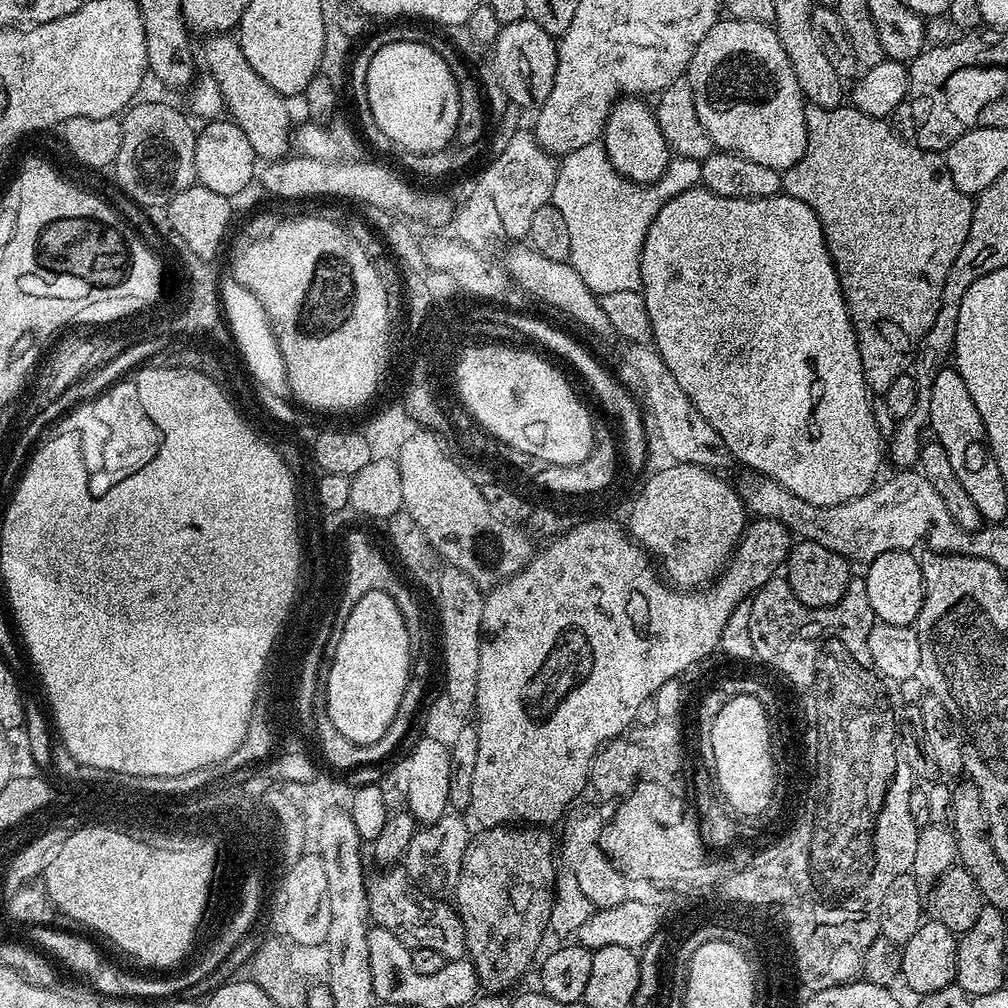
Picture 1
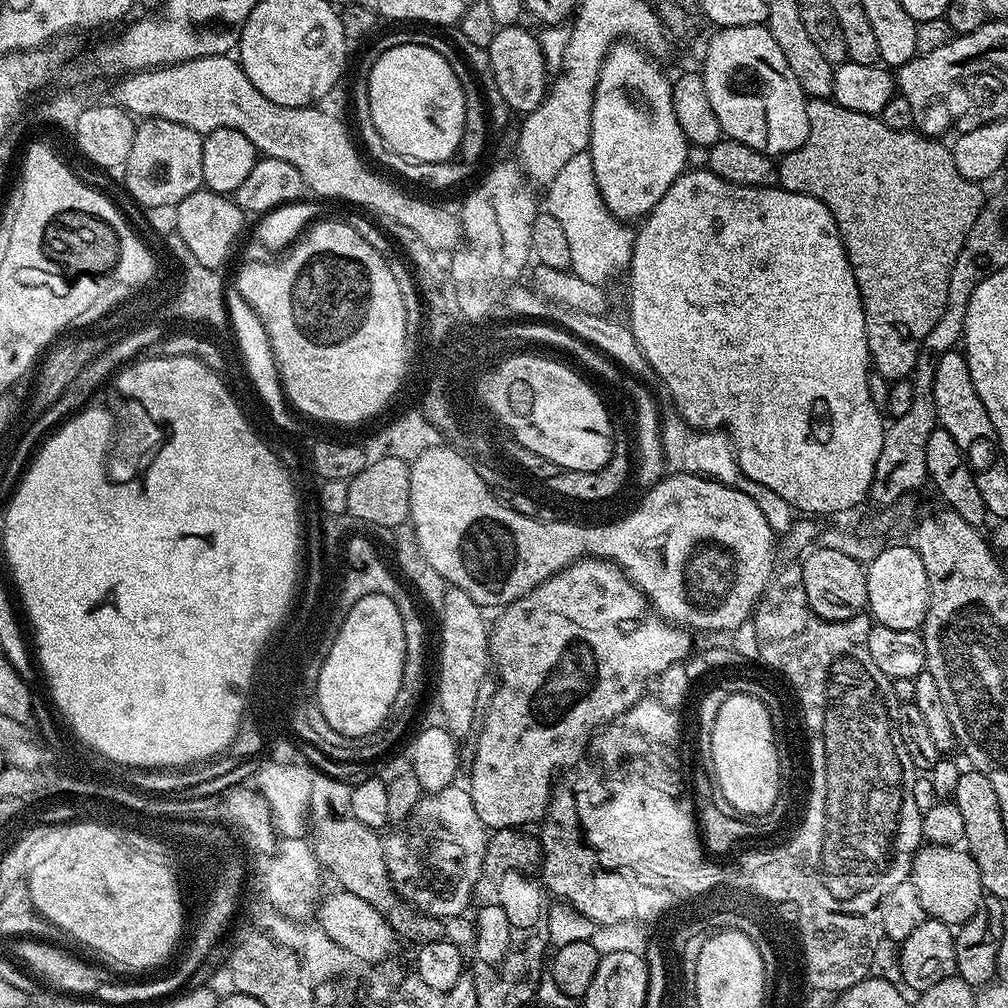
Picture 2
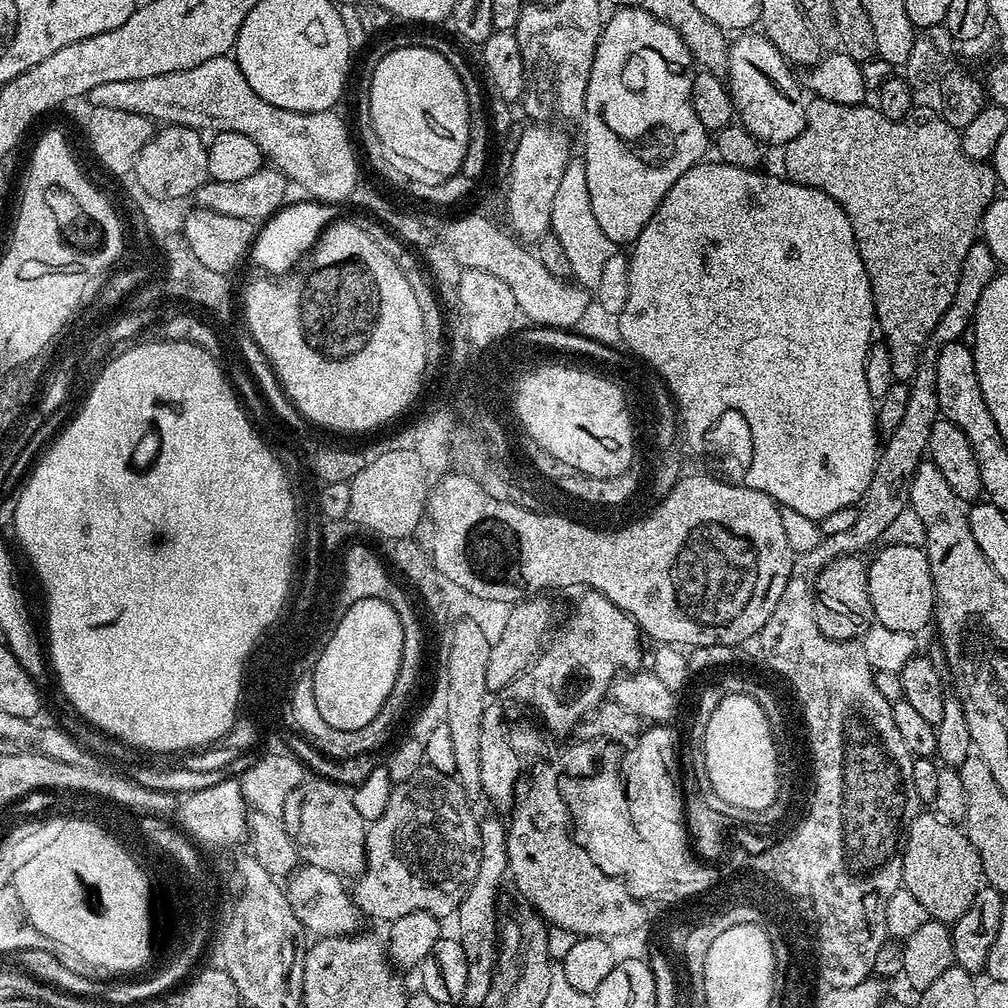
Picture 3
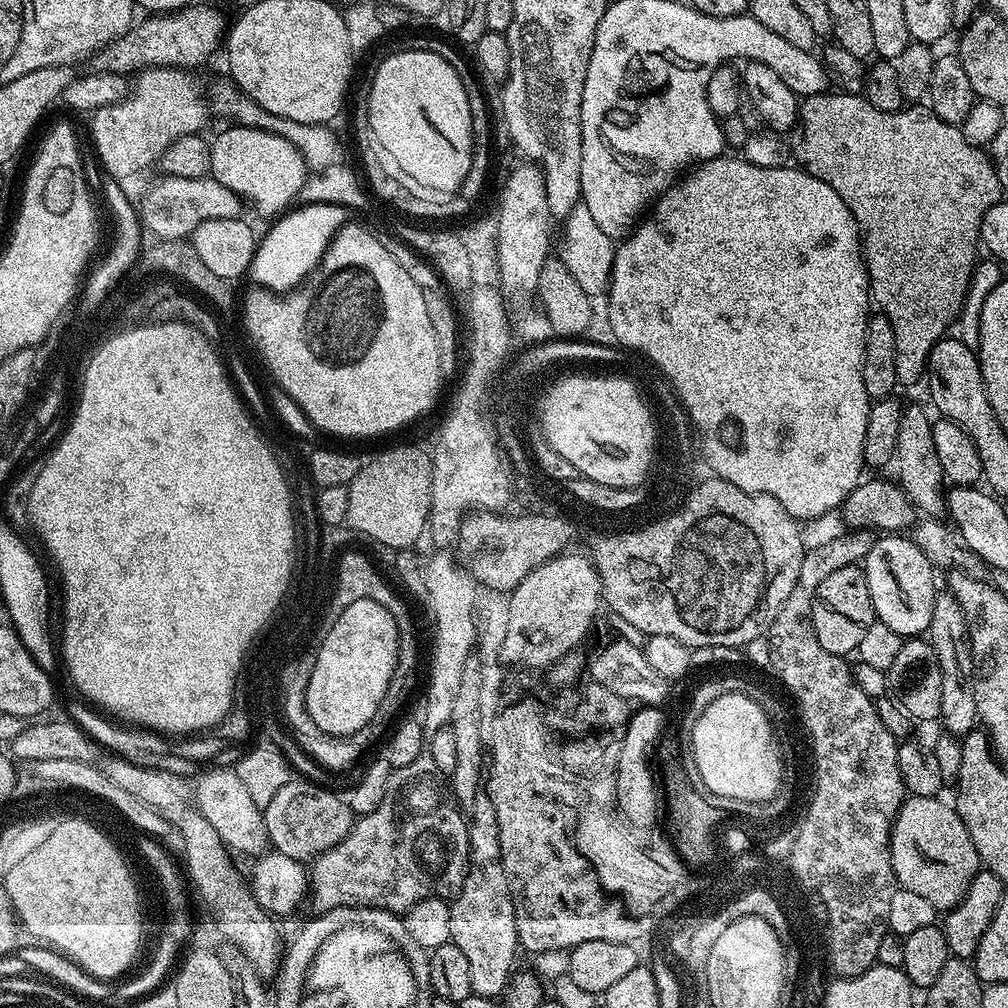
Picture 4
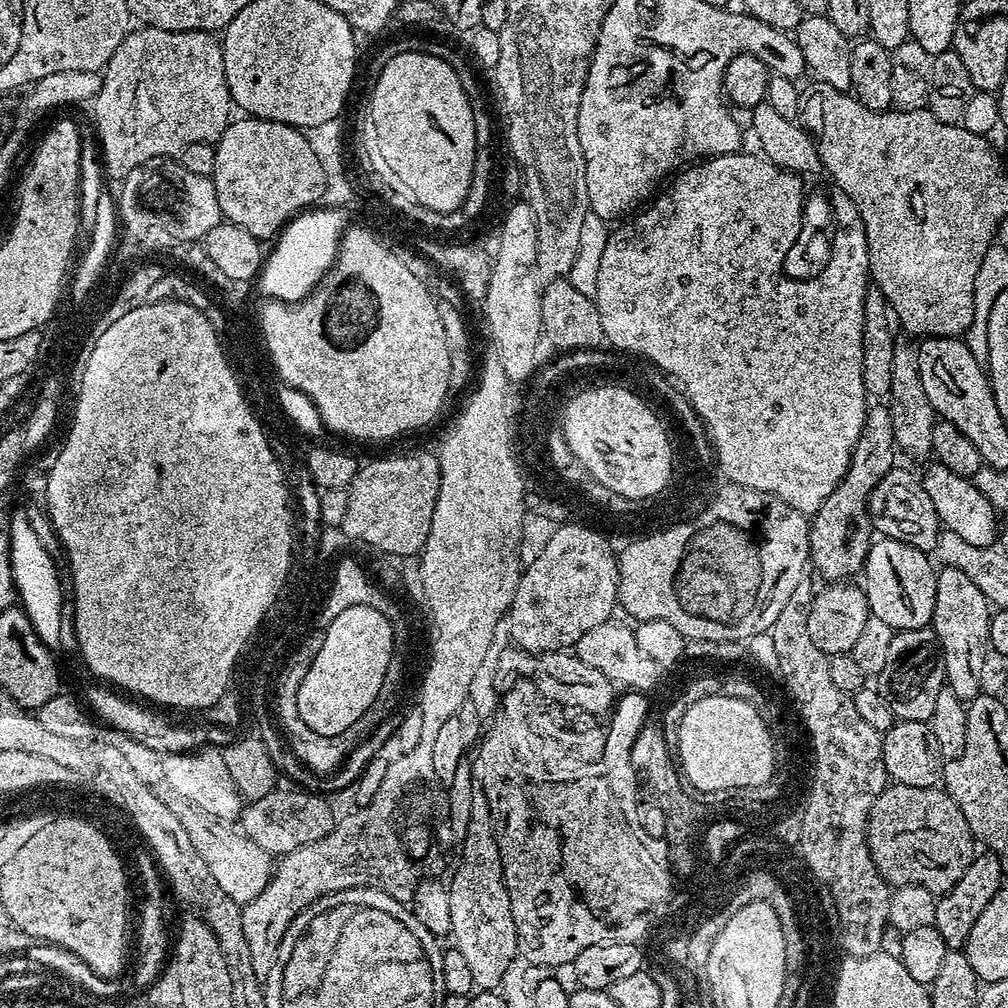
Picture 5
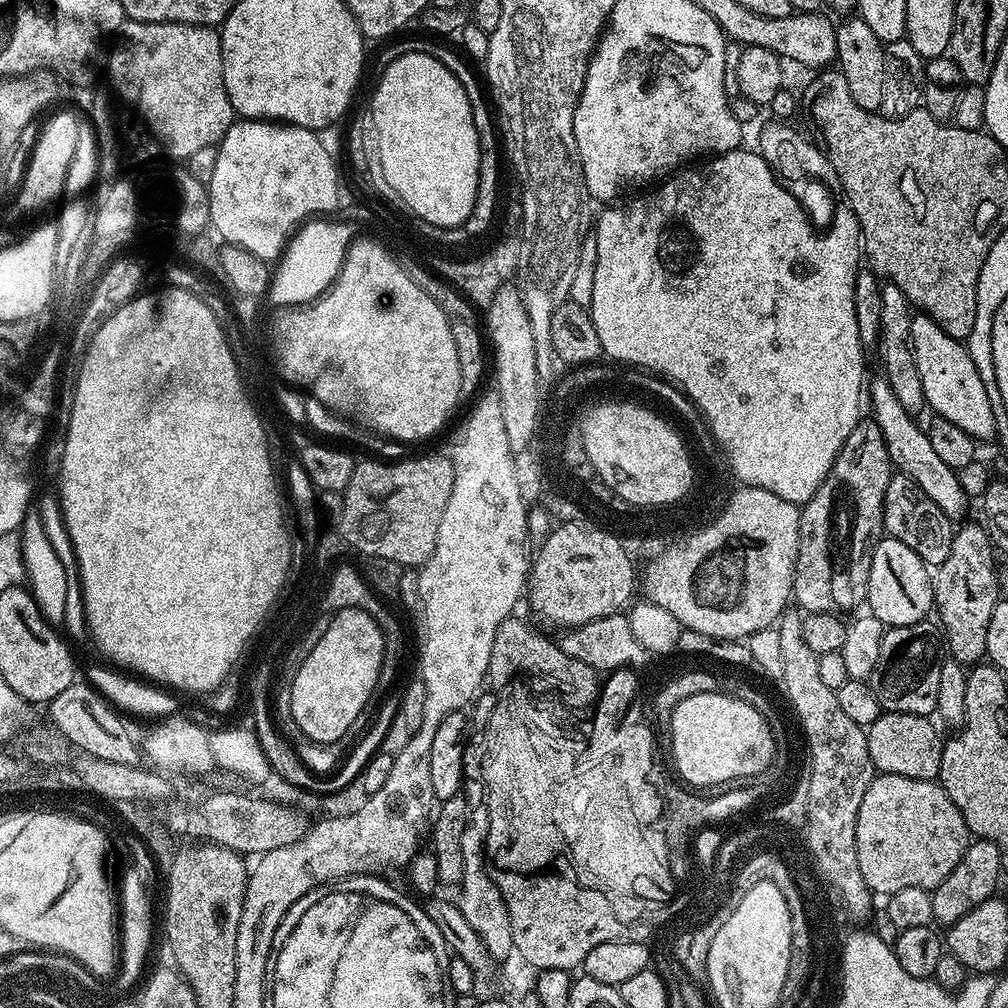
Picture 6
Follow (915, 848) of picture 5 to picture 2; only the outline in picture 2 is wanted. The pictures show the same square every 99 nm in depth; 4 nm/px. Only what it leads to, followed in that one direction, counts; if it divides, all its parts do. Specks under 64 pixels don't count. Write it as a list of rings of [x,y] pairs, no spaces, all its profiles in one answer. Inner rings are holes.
[[[928,844],[921,847],[912,859],[910,877],[918,899],[922,902],[925,917],[949,926],[965,924],[984,901],[982,874],[978,874],[978,862],[963,847],[950,844]]]

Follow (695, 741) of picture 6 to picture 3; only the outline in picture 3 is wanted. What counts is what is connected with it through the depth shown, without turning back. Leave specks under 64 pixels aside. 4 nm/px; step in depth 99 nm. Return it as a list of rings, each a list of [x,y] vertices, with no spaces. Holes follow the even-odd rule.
[[[752,695],[748,698],[731,697],[715,701],[708,712],[708,722],[705,726],[702,743],[704,743],[704,772],[708,775],[708,780],[712,783],[713,790],[716,791],[717,798],[715,797],[715,799],[719,801],[721,805],[727,806],[729,809],[741,807],[744,810],[764,811],[775,801],[773,793],[778,792],[776,781],[778,771],[776,771],[776,760],[772,760],[772,740],[768,740],[768,720],[766,714],[763,712],[762,706],[758,704]]]

